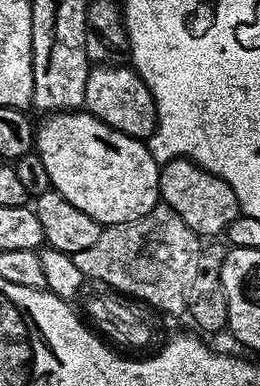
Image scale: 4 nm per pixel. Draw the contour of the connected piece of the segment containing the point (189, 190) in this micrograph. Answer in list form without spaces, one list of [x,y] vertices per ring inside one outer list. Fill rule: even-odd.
[[[175,158],[160,167],[160,202],[174,208],[195,234],[201,236],[220,236],[227,231],[229,224],[239,218],[242,211],[238,196],[226,180],[206,172],[189,158]]]

